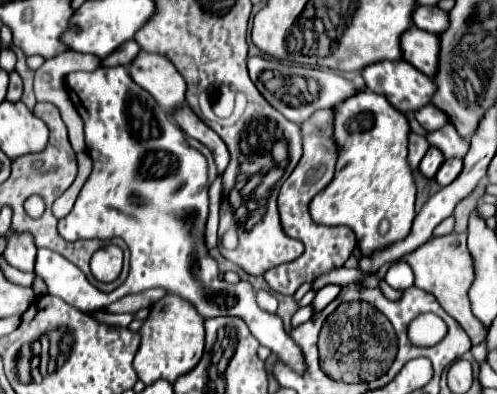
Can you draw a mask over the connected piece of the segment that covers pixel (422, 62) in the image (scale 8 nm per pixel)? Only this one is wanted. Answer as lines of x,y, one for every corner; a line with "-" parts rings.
410,27
402,39
402,55
408,63
412,63
418,71
428,75
430,79
436,77
438,59
440,59
440,37

